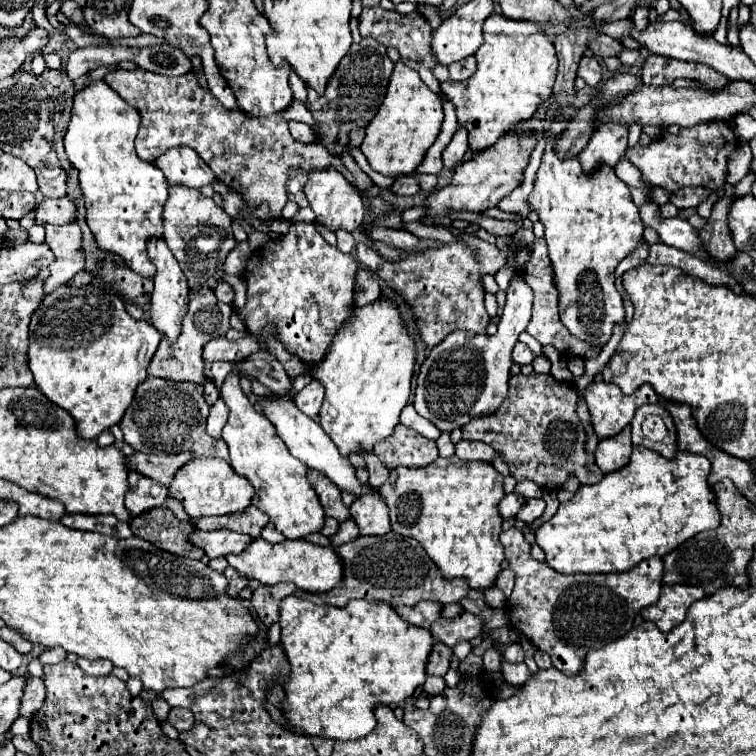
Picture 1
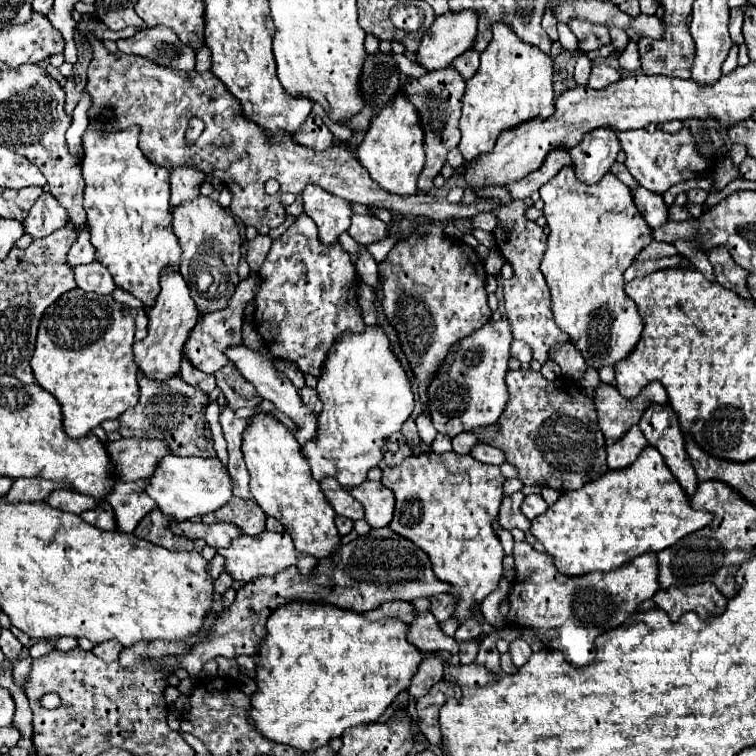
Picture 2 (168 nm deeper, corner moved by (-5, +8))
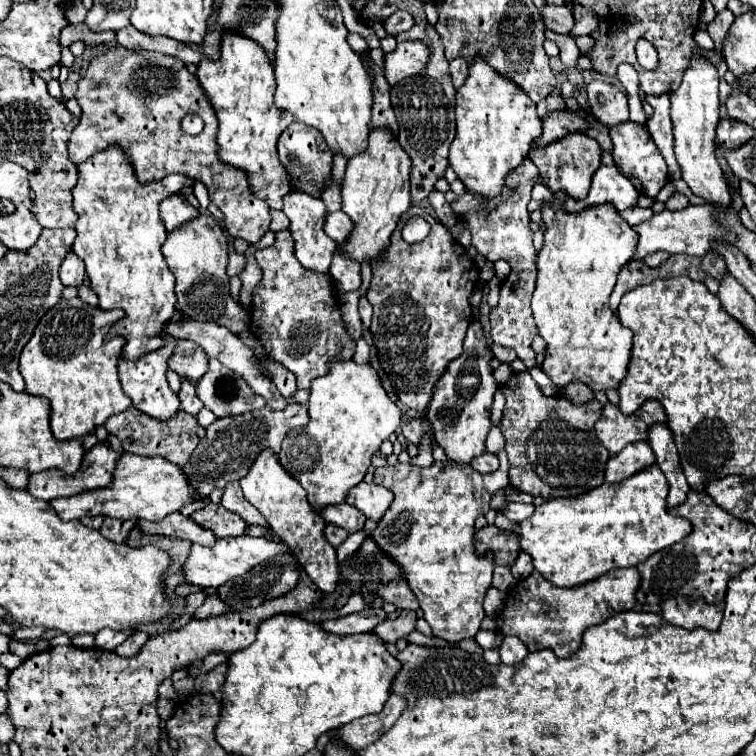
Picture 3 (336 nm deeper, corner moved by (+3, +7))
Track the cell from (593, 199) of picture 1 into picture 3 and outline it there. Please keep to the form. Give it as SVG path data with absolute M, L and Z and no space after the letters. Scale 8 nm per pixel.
M557 192L553 206L543 204L543 220L547 226L543 250L537 256L537 288L533 294L533 314L539 328L539 336L545 340L543 372L557 384L567 386L571 380L581 380L595 392L607 388L617 390L627 374L631 360L631 338L633 332L621 326L619 318L609 308L609 296L615 288L619 270L631 260L637 246L637 232L619 216L613 206L593 206L581 214L567 214L561 210L567 200L565 194Z

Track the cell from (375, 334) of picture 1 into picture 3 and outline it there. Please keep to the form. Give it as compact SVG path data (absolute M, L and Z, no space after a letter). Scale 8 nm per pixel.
M335 360L325 376L313 380L307 410L309 410L309 422L301 430L305 434L303 436L287 436L285 442L281 444L281 452L277 454L277 460L295 480L299 480L299 484L307 492L309 504L319 512L325 506L343 504L347 492L365 478L373 454L401 426L401 412L389 400L387 392L381 386L377 372L369 364L357 366L353 360L349 360L349 362Z

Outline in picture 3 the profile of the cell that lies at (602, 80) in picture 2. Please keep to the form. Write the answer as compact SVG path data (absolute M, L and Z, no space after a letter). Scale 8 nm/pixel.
M593 80L585 88L589 94L589 108L597 114L599 122L611 128L629 120L627 96L621 90L601 80Z

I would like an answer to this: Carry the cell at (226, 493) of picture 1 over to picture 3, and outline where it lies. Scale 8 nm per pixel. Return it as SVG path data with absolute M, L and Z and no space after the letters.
M125 452L115 466L113 482L105 488L99 490L89 490L81 492L77 496L69 498L55 498L49 504L53 510L61 516L61 520L77 520L83 516L111 516L111 518L143 518L149 522L159 522L171 512L181 510L185 504L195 502L197 498L193 496L193 488L187 484L183 472L179 466L167 462L161 456L137 456Z

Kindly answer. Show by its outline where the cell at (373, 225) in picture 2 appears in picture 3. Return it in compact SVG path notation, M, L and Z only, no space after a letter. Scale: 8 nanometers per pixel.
M327 212L325 214L325 226L323 226L325 234L329 238L333 238L335 242L345 242L345 238L351 234L353 230L353 222L351 218L347 218L347 214L339 212Z

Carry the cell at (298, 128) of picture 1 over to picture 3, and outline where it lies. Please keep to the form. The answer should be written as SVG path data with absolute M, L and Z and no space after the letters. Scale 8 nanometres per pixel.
M293 122L279 138L279 158L281 164L285 166L285 170L289 172L289 176L293 178L293 186L299 192L305 192L309 196L321 196L321 188L325 186L327 176L331 174L331 166L333 166L333 156L327 150L325 140L321 138L319 130L313 130L311 126Z

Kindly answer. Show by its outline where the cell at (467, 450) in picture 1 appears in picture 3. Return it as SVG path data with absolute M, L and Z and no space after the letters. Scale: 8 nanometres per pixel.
M485 452L485 454L477 456L477 458L471 462L471 466L473 466L477 472L481 472L481 474L489 474L489 472L495 472L495 470L499 468L499 460L497 460L495 454Z

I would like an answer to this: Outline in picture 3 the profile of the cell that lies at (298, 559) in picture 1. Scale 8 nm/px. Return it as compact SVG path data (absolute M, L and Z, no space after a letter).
M245 534L245 536L237 536L237 538L221 538L221 540L215 540L215 544L211 548L193 544L185 566L181 566L181 572L183 572L183 578L187 584L195 584L201 588L217 588L217 586L225 584L227 580L249 572L259 562L263 562L275 554L281 554L285 550L287 550L285 544L267 540L263 536L253 538L253 536Z

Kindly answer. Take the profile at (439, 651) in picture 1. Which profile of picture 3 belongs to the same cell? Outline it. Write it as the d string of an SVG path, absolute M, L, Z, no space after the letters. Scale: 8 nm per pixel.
M391 696L379 714L357 718L357 720L341 726L335 732L335 738L339 738L353 752L359 752L365 746L369 746L371 742L375 742L385 730L389 730L393 726L393 722L399 718L399 714L405 710L405 706L407 704L403 698Z

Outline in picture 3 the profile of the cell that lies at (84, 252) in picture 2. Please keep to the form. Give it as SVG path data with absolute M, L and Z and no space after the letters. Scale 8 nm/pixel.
M73 252L67 254L65 262L61 264L61 282L63 286L81 286L81 282L85 280L85 266L83 260L79 256L75 256Z

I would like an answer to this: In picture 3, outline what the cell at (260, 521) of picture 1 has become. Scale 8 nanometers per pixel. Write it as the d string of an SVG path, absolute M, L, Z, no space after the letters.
M209 502L205 508L191 514L191 520L199 526L211 530L215 538L229 538L229 536L241 536L245 534L247 522L229 510L225 510L221 504Z

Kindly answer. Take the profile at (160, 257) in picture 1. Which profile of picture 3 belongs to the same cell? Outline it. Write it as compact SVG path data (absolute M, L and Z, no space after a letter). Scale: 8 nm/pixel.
M165 336L165 342L167 346L161 348L161 350L155 350L151 354L145 354L141 356L139 360L119 360L119 380L121 380L121 386L123 386L123 392L127 396L131 396L133 400L133 406L151 416L151 418L157 418L157 420L169 420L173 418L173 414L179 412L179 398L177 394L169 388L167 384L167 378L165 378L165 372L167 372L167 362L175 350L175 340Z

